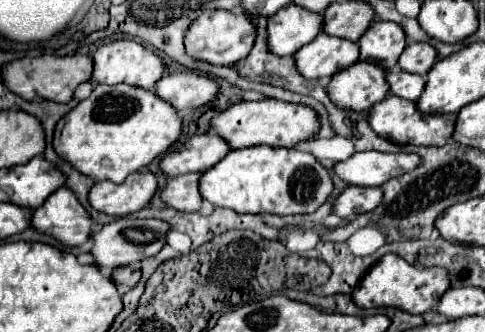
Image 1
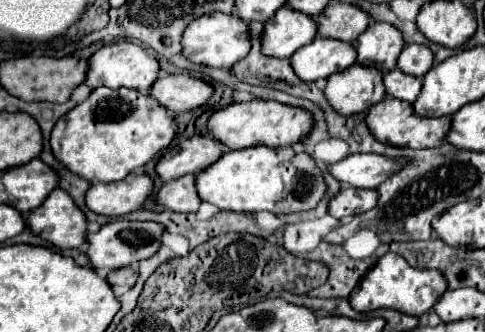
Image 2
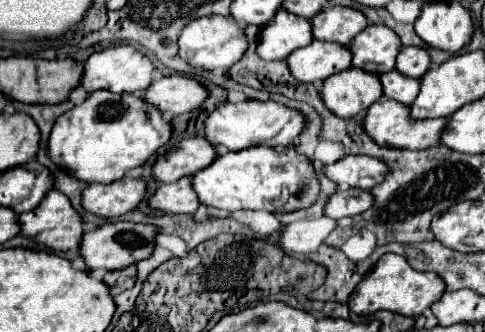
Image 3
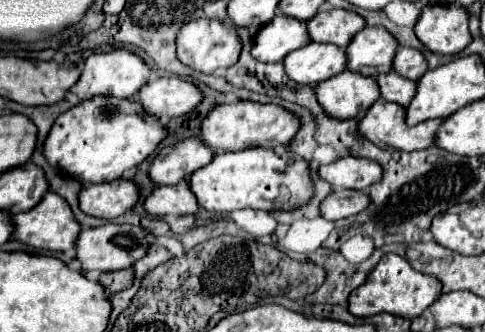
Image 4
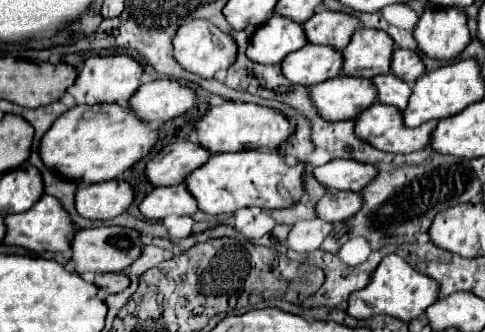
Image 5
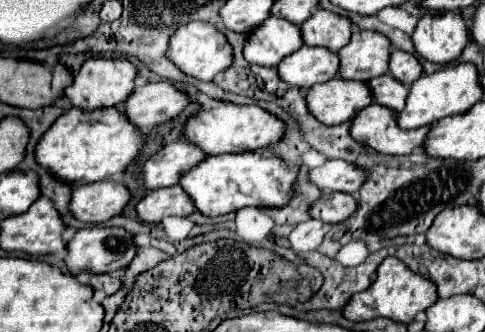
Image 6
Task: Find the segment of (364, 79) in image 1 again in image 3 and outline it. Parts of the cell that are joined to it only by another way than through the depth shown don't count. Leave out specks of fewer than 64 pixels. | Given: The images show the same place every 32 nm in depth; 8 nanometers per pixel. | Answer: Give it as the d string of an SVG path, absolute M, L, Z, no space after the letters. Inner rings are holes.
M348 68L324 80L320 98L336 116L352 118L364 114L376 100L380 100L382 88L376 74Z

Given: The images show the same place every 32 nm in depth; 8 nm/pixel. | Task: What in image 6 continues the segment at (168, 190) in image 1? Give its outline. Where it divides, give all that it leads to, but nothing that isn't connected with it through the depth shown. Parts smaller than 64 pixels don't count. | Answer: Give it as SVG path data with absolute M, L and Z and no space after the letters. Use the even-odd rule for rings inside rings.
M178 186L148 192L136 204L138 220L146 224L160 224L168 216L188 216L192 212L194 212L192 200L188 200L184 190Z

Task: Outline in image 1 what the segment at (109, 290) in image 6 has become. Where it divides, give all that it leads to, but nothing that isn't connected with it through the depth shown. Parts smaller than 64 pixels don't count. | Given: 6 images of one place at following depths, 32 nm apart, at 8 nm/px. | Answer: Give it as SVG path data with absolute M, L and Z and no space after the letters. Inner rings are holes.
M124 266L124 268L114 268L110 274L110 280L114 280L118 292L124 292L126 288L134 288L140 280L140 268L132 268L132 266Z

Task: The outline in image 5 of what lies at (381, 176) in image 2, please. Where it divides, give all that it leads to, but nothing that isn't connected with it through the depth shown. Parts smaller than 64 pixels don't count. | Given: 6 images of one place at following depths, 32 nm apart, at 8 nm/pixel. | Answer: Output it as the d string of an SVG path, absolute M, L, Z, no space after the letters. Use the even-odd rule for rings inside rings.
M330 160L324 166L314 168L312 174L326 190L360 192L364 184L376 176L376 168L356 160Z

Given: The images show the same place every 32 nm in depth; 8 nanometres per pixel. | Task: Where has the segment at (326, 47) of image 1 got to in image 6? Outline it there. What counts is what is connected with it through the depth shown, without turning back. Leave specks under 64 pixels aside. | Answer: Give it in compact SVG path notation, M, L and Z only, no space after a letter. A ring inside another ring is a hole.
M302 46L294 54L286 56L278 66L278 76L290 86L308 90L318 82L326 82L338 76L338 56L328 48Z

